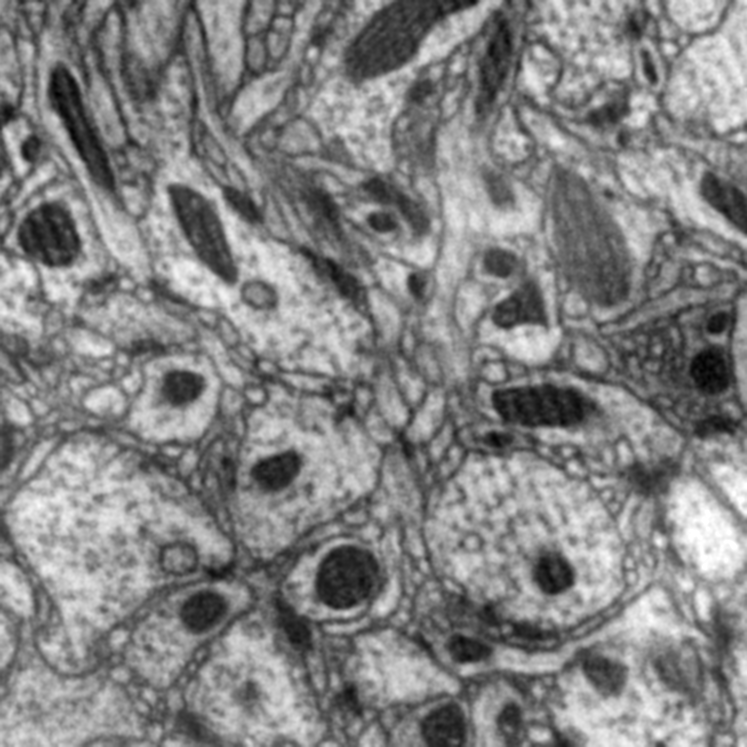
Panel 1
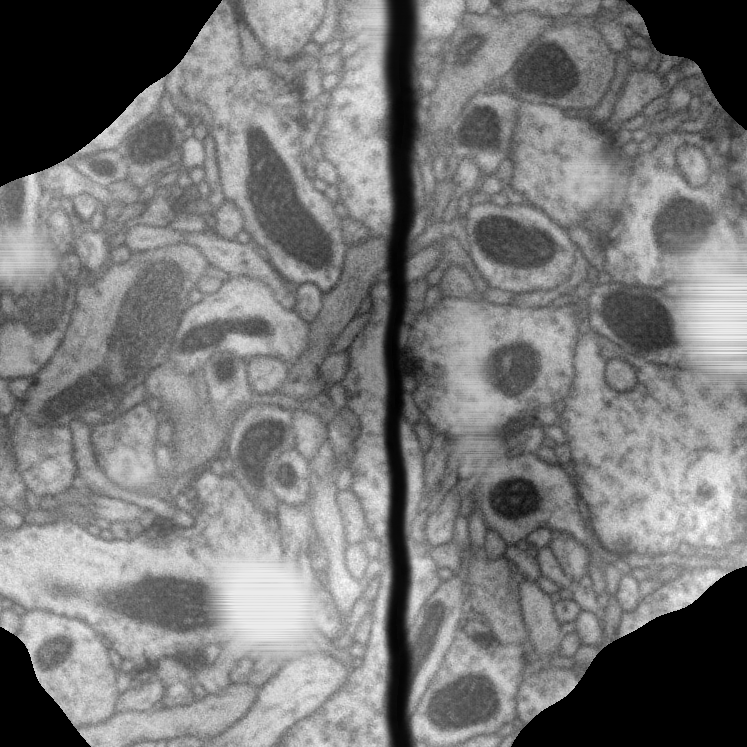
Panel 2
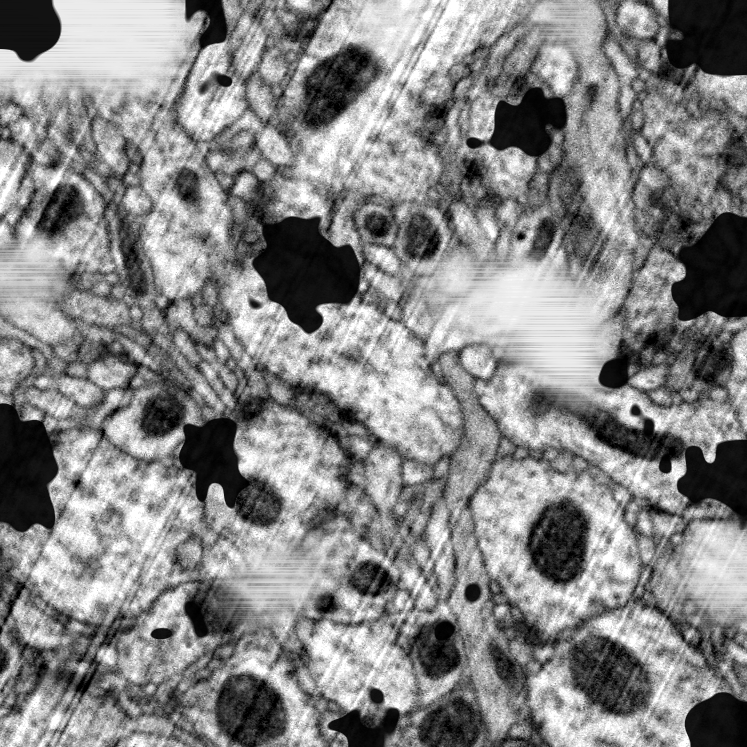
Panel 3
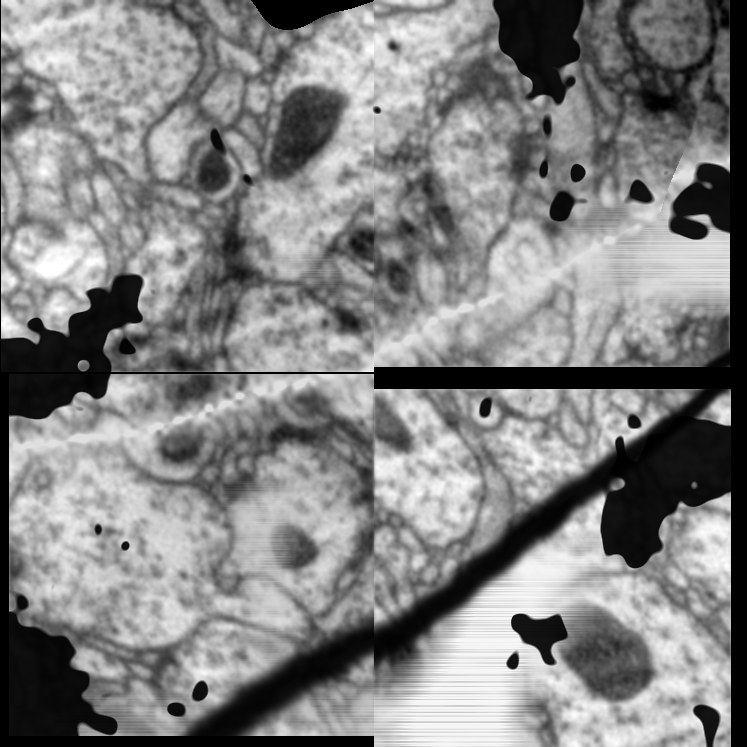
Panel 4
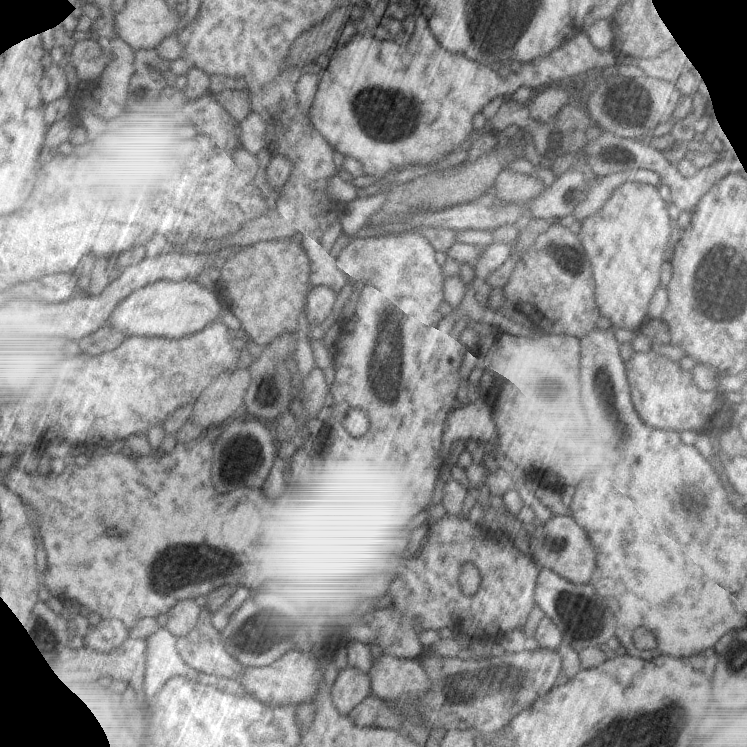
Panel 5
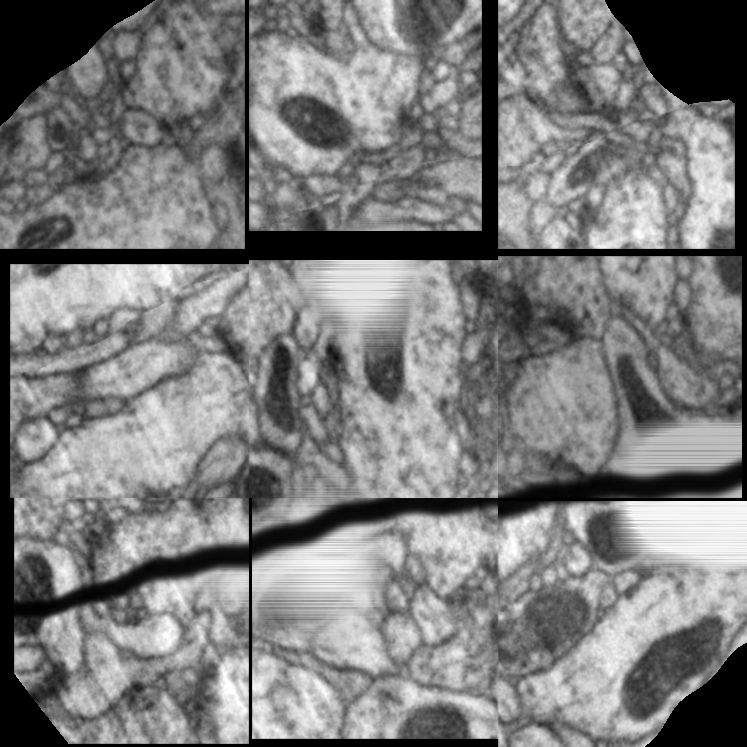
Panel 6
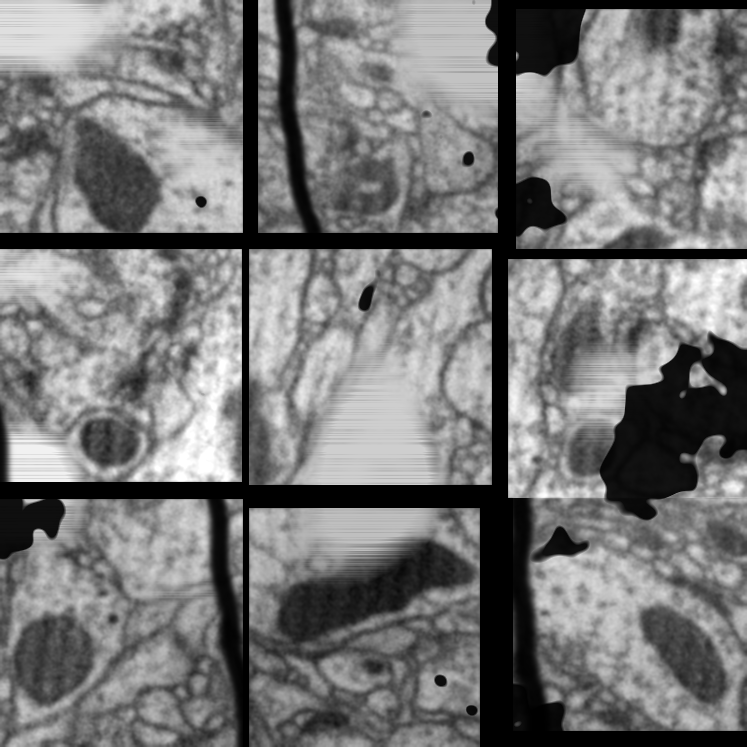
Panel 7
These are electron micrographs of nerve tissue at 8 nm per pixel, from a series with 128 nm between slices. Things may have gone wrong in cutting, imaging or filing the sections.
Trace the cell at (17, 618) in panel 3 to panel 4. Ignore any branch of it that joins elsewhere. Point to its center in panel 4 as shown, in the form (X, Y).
(88, 662)

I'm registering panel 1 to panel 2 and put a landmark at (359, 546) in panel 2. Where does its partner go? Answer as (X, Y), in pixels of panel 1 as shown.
(280, 223)

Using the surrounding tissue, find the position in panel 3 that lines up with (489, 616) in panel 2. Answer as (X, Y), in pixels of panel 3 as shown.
(103, 301)

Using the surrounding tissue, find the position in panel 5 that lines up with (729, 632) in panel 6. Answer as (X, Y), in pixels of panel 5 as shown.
(685, 726)

